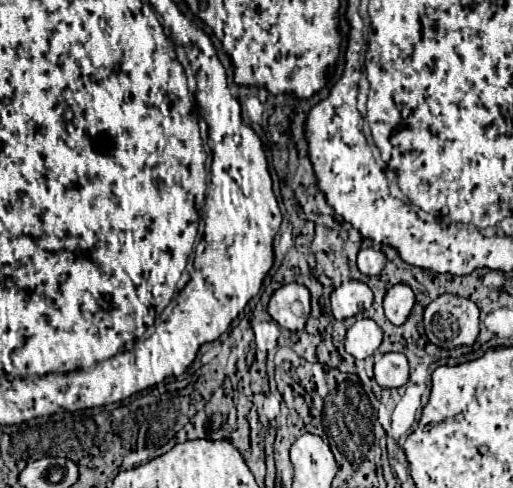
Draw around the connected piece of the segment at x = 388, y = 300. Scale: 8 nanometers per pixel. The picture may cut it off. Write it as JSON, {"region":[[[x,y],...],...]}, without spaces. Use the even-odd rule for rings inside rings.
{"region":[[[395,285],[387,291],[383,307],[385,307],[385,317],[393,323],[393,325],[403,325],[409,319],[409,313],[415,305],[415,295],[411,291],[409,285]]]}

